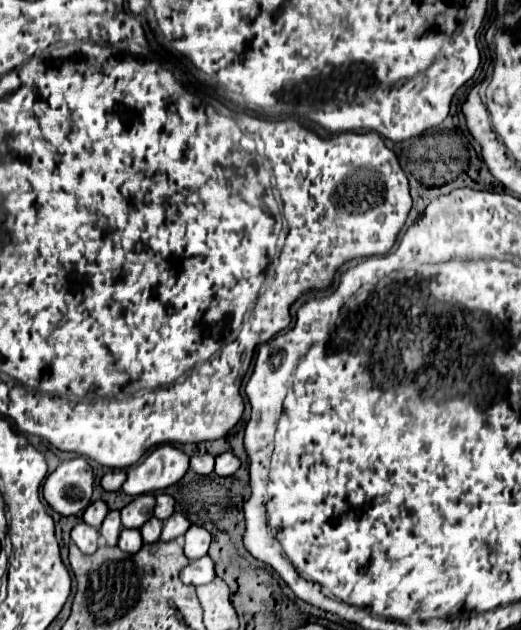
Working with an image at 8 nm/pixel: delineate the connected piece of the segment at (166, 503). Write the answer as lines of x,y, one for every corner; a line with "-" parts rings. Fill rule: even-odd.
160,494
156,496
156,506
154,506
154,516
160,520
170,518
170,514
174,512
174,498
168,494

